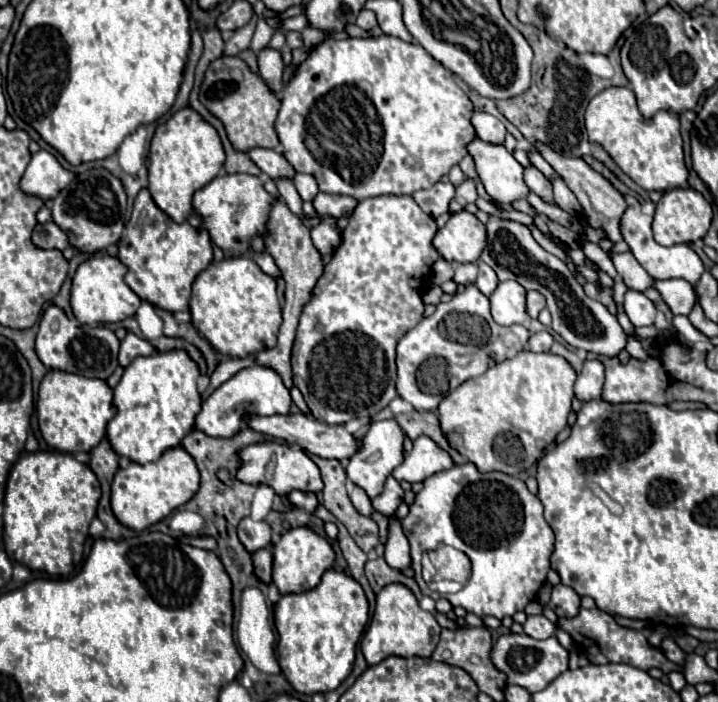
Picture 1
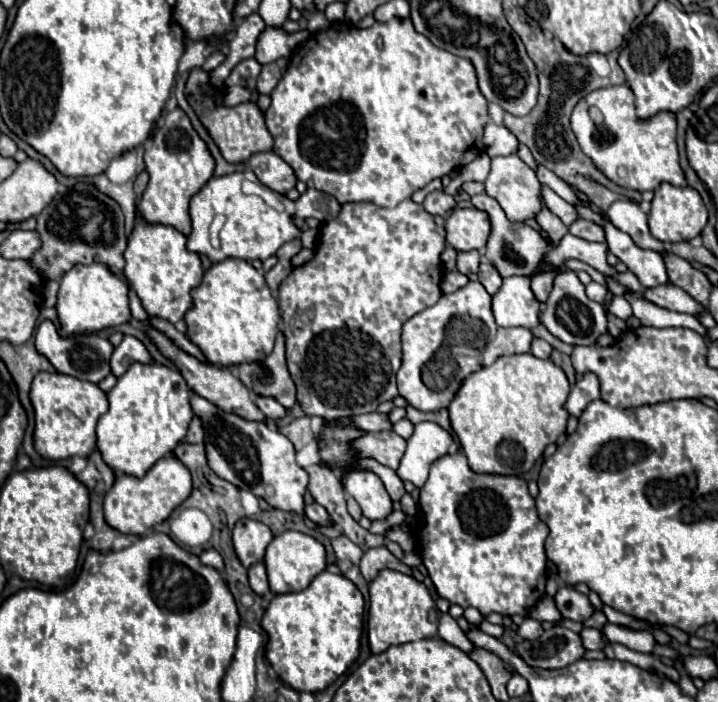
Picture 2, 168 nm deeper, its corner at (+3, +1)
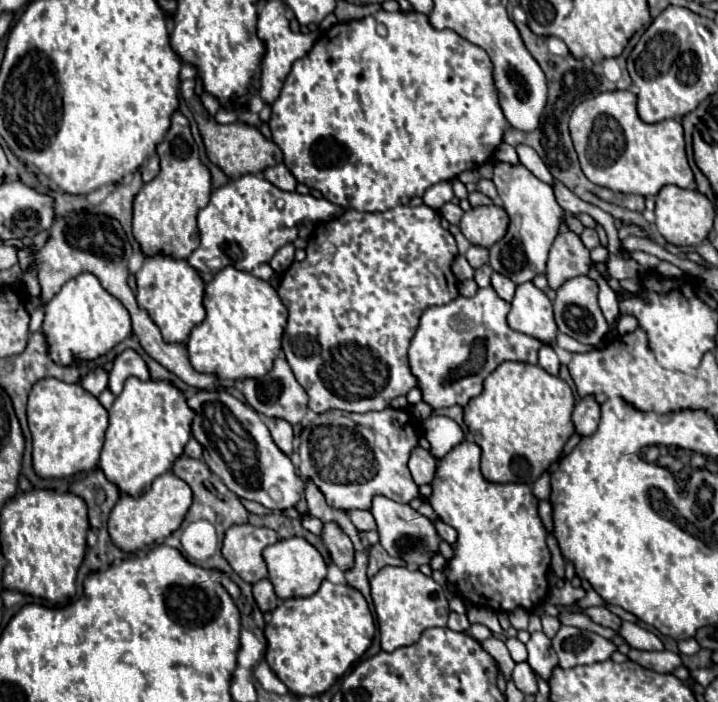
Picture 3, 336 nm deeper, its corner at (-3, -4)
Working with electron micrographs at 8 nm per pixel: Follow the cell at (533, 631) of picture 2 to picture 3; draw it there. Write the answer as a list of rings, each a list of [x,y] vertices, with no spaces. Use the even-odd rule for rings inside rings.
[[[542,631],[532,633],[530,641],[526,643],[526,649],[528,649],[530,667],[538,673],[538,677],[542,677],[544,681],[550,681],[552,671],[558,667],[558,657],[552,649],[550,639]]]

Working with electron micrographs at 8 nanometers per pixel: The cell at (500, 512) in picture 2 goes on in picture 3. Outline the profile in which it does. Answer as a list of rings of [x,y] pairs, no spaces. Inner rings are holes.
[[[464,439],[464,441],[458,443],[456,447],[452,447],[452,451],[442,457],[442,461],[440,461],[440,465],[438,465],[436,479],[434,479],[434,483],[432,483],[432,489],[434,489],[434,493],[432,493],[432,497],[430,497],[430,505],[434,507],[434,511],[440,515],[440,519],[442,519],[444,523],[452,525],[452,527],[458,531],[458,541],[456,541],[456,545],[454,545],[454,553],[456,553],[456,555],[454,555],[452,561],[448,561],[448,567],[444,569],[446,579],[456,587],[456,595],[462,597],[468,605],[474,605],[474,607],[488,607],[488,609],[492,609],[492,611],[496,611],[496,613],[502,613],[502,611],[508,613],[508,611],[512,611],[512,609],[516,609],[516,607],[524,607],[524,609],[530,611],[530,609],[534,609],[540,601],[544,601],[544,597],[548,595],[546,571],[548,571],[548,567],[550,567],[550,551],[548,551],[548,545],[546,545],[548,533],[546,533],[546,529],[544,529],[544,525],[542,525],[542,521],[540,521],[540,517],[538,517],[538,499],[532,495],[532,489],[530,489],[528,485],[524,485],[524,483],[506,483],[506,485],[502,485],[502,483],[490,483],[490,481],[486,481],[486,479],[480,475],[480,447],[478,447],[474,441],[468,441],[468,439]]]

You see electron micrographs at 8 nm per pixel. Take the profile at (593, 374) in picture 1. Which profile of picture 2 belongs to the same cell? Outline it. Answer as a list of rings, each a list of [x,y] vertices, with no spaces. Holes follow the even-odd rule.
[[[586,372],[570,390],[570,396],[566,400],[566,410],[574,416],[580,416],[584,406],[592,400],[600,398],[600,380],[596,374]]]

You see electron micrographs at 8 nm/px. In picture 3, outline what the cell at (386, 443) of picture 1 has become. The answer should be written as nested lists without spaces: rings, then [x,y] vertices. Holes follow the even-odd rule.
[[[378,497],[372,503],[372,515],[374,515],[376,523],[378,523],[380,545],[386,549],[388,555],[404,559],[410,567],[428,565],[430,559],[440,551],[440,541],[442,539],[440,539],[434,523],[428,517],[420,515],[410,505],[402,505],[402,503],[394,503],[392,499]]]

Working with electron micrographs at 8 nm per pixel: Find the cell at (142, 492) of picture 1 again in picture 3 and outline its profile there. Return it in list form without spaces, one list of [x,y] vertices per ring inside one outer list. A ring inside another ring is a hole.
[[[172,471],[166,475],[160,475],[142,497],[134,499],[130,495],[122,495],[118,499],[114,511],[110,513],[110,523],[108,523],[110,539],[120,551],[126,551],[126,553],[138,551],[144,545],[150,545],[154,541],[162,541],[182,525],[190,505],[192,505],[190,487],[182,479],[178,479]]]

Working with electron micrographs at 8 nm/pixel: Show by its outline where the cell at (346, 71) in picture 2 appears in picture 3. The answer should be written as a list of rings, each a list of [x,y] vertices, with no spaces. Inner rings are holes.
[[[378,11],[374,15],[364,17],[362,21],[350,21],[346,25],[340,25],[338,29],[332,27],[326,31],[326,35],[314,43],[310,53],[298,63],[294,63],[290,75],[284,81],[284,87],[280,91],[278,101],[272,105],[272,117],[270,117],[270,131],[272,141],[282,149],[284,153],[284,165],[292,171],[298,183],[304,183],[312,189],[318,189],[326,199],[330,199],[336,205],[342,205],[346,209],[358,209],[358,211],[388,211],[396,205],[408,205],[412,197],[422,197],[424,191],[440,181],[456,179],[466,169],[478,169],[484,165],[498,145],[502,143],[502,135],[506,129],[506,119],[500,109],[498,89],[494,85],[494,71],[492,61],[488,53],[470,41],[462,39],[458,33],[444,29],[438,31],[430,25],[428,17],[416,11]]]

